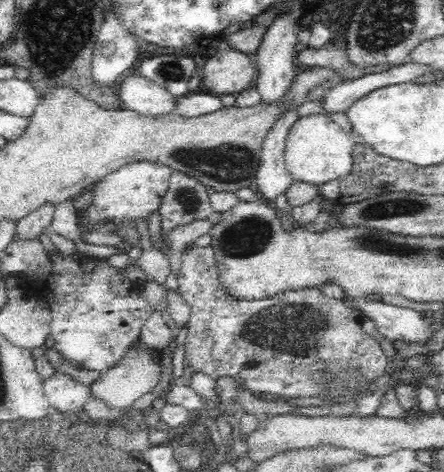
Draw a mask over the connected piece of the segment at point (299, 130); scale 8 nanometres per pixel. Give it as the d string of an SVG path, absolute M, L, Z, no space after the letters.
M308 115L298 118L290 127L285 140L285 166L294 181L316 185L333 181L347 175L352 167L352 151L355 140L360 138L354 133L344 133L328 115Z

